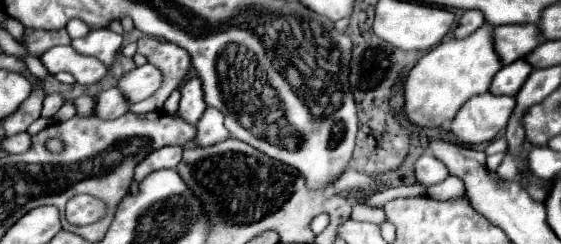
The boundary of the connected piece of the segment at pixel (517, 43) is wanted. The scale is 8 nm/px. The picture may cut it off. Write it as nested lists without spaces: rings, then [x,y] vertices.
[[[500,25],[494,31],[496,53],[502,63],[514,63],[524,59],[524,55],[532,53],[540,45],[540,29],[538,25]]]

